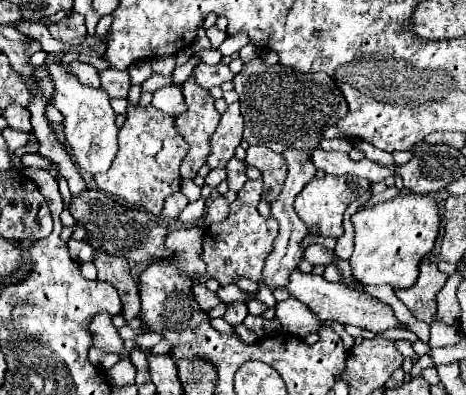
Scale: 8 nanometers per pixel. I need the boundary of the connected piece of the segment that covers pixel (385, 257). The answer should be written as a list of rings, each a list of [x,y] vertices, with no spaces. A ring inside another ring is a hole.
[[[402,195],[372,209],[352,215],[356,231],[354,253],[350,257],[352,275],[364,285],[390,285],[394,289],[408,289],[418,279],[420,259],[434,247],[438,235],[438,205],[432,197]]]

